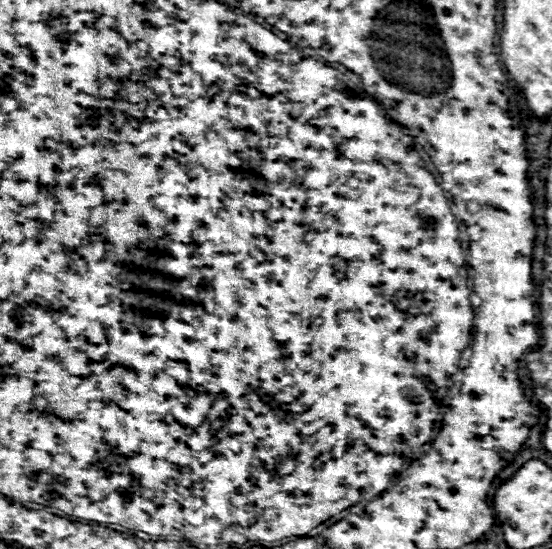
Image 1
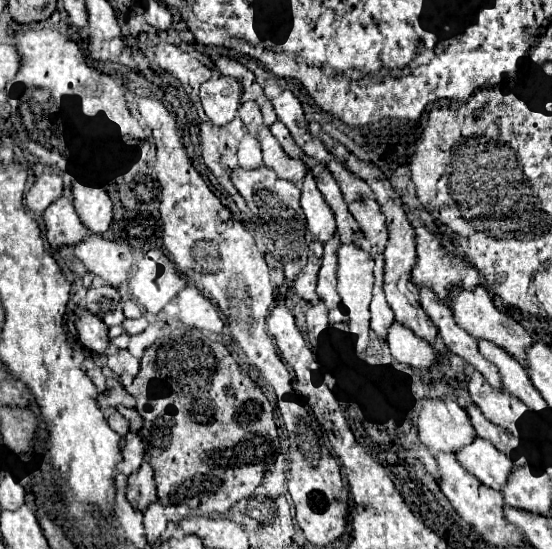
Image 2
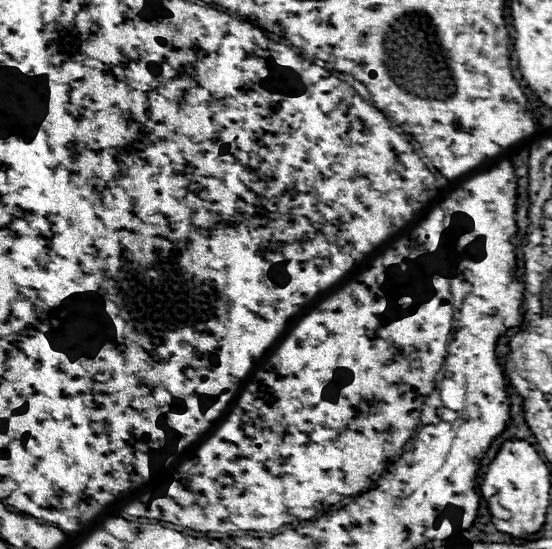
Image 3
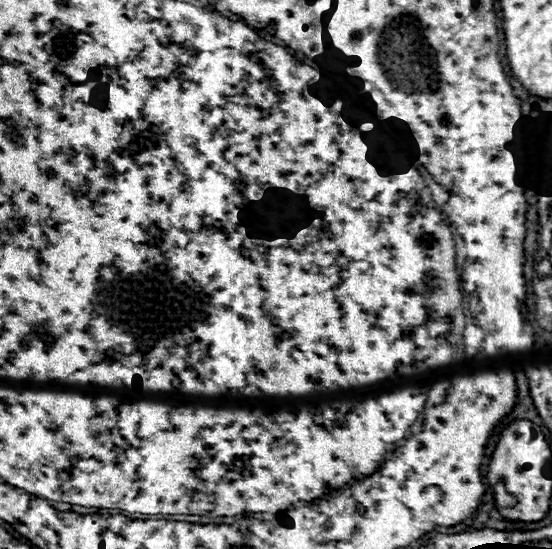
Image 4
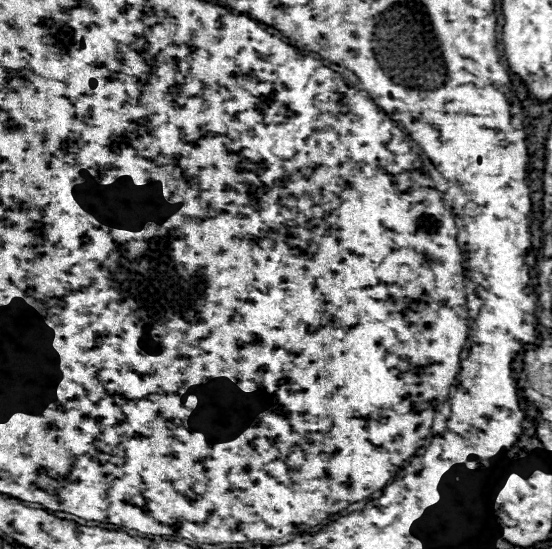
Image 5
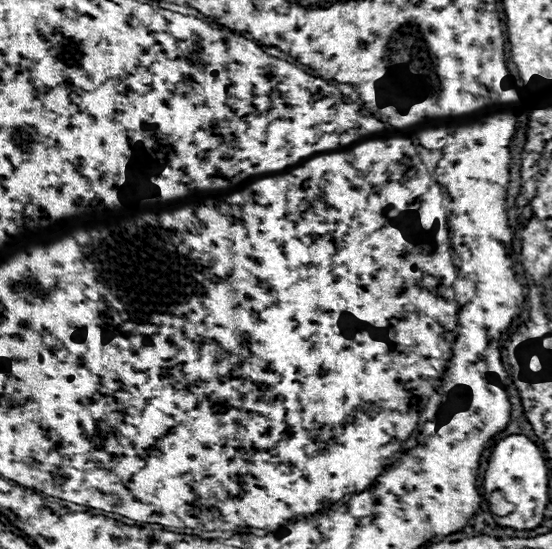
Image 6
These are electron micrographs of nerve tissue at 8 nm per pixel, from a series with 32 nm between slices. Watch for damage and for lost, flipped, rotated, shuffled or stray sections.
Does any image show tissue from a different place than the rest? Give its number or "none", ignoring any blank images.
2

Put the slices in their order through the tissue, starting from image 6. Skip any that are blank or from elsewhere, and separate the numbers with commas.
6, 4, 3, 5, 1

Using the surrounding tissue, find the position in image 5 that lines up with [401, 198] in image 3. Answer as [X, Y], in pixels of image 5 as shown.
[389, 184]

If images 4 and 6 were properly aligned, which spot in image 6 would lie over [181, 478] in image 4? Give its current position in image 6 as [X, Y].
[177, 492]

